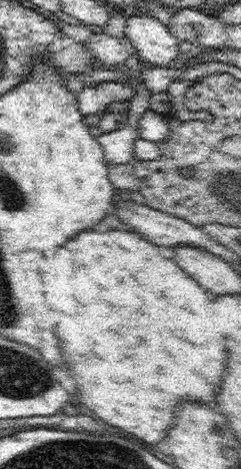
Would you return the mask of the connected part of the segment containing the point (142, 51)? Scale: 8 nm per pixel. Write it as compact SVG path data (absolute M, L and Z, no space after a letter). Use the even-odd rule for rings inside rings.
M131 16L126 19L127 26L124 36L137 52L137 57L146 66L150 65L159 68L176 68L179 58L181 42L178 41L171 33L170 29L157 21L154 17L137 17Z

